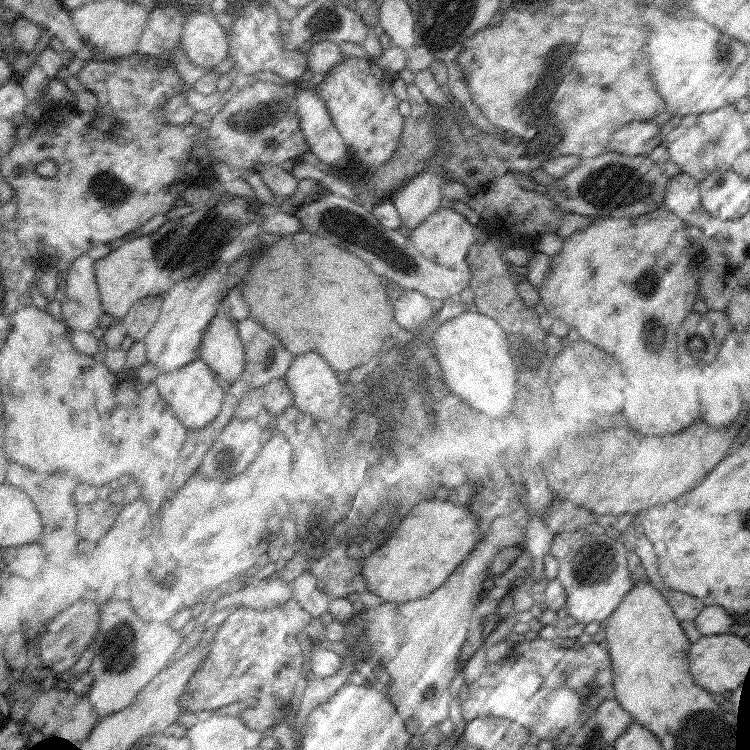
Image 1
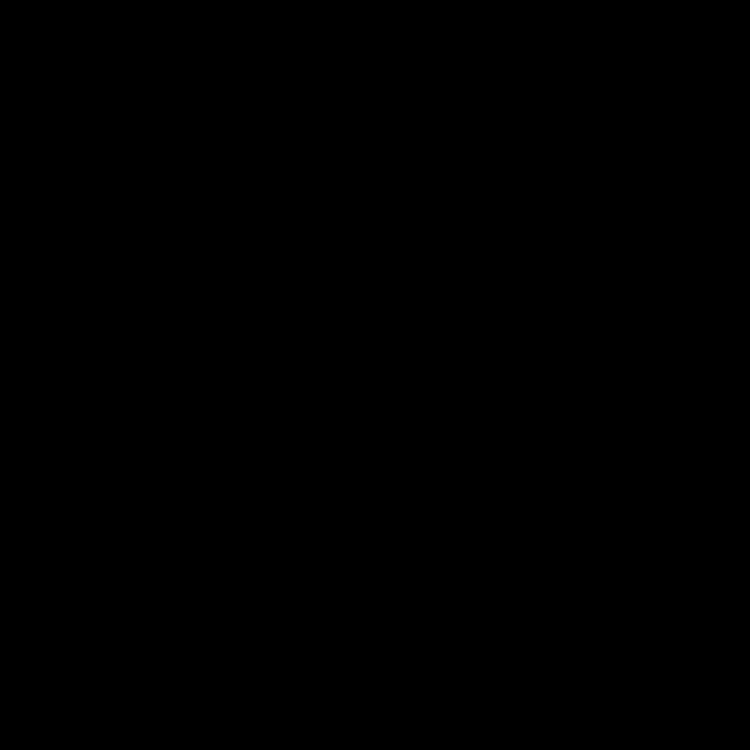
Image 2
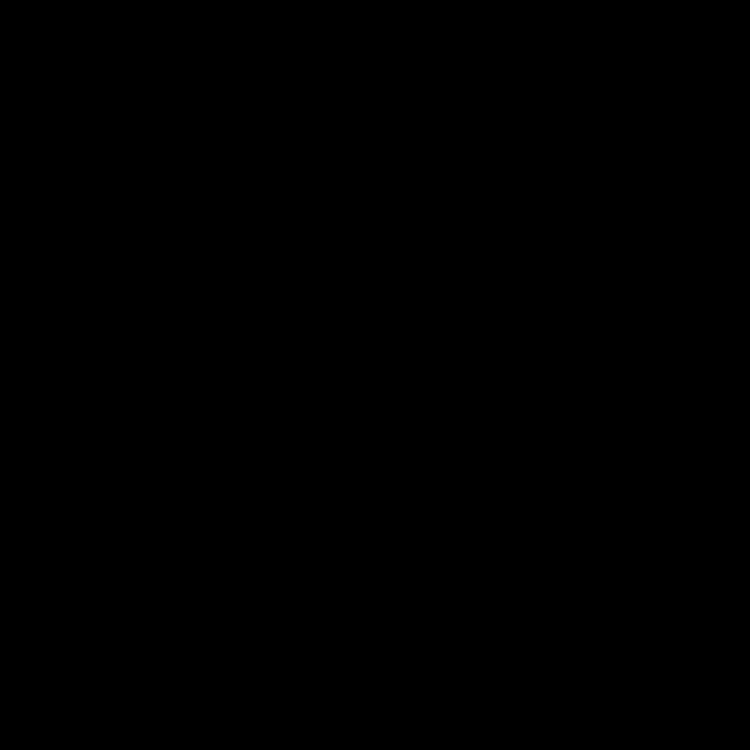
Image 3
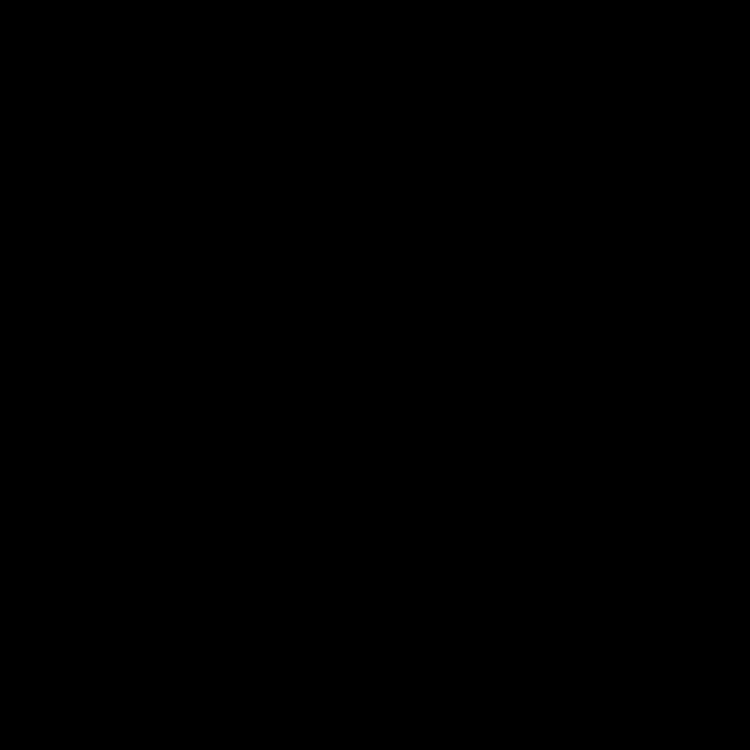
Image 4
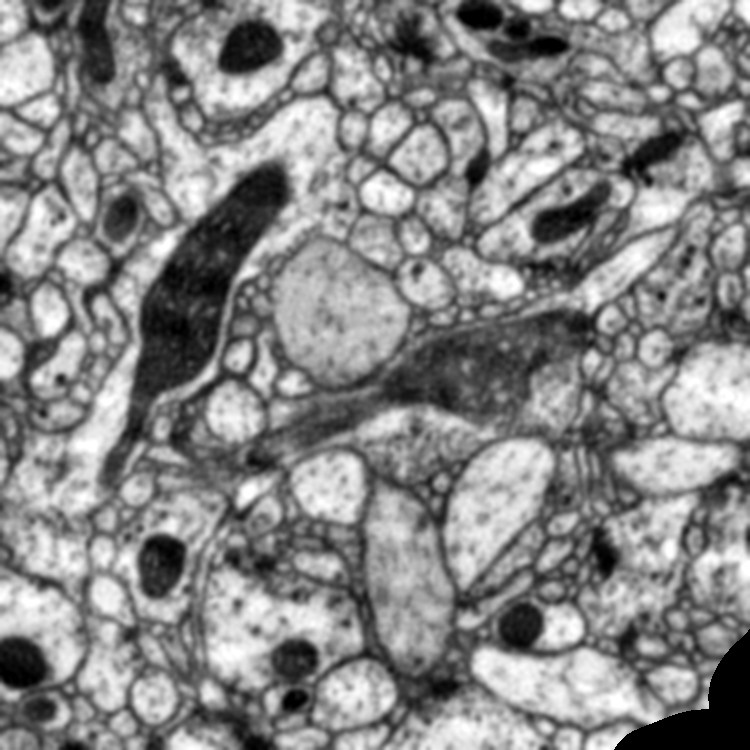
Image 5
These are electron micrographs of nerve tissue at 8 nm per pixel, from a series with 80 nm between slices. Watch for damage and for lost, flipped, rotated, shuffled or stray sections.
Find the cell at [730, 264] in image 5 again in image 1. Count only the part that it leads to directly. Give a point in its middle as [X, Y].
[223, 737]

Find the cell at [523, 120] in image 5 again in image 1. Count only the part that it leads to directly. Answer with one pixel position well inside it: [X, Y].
[94, 522]

